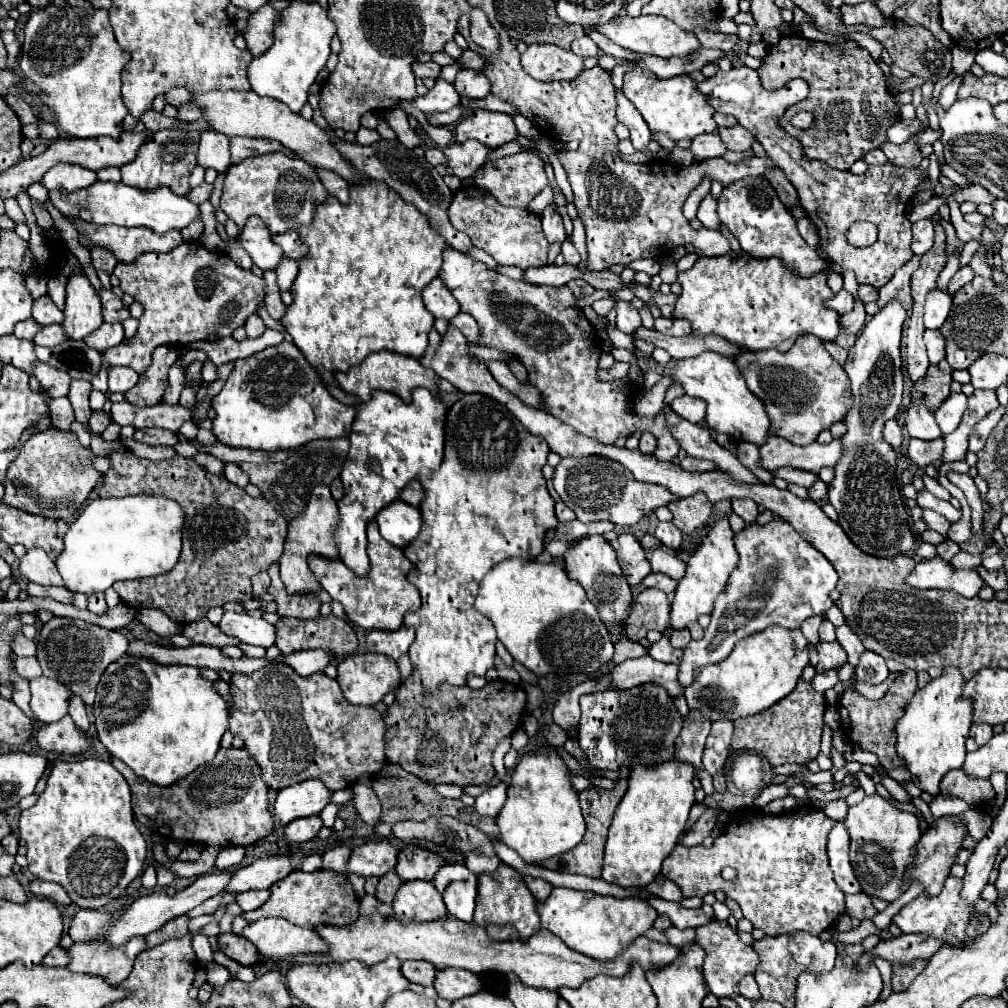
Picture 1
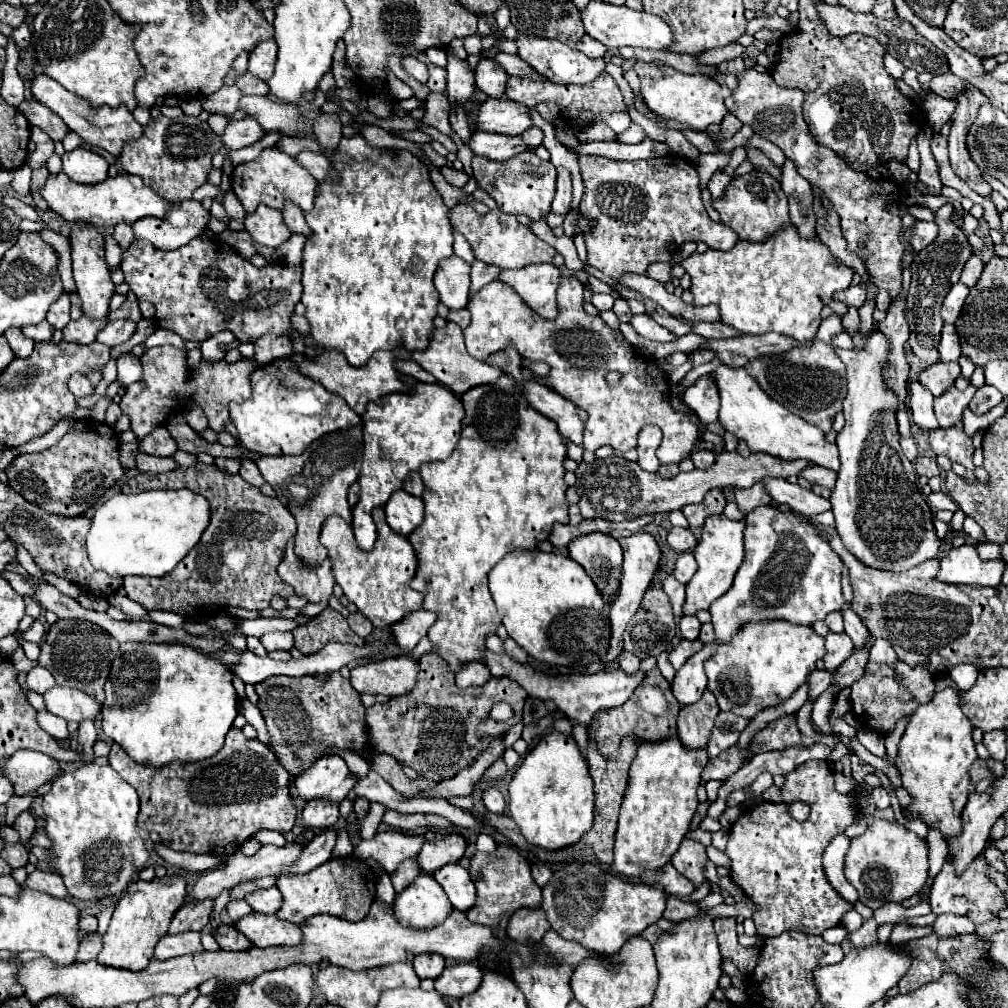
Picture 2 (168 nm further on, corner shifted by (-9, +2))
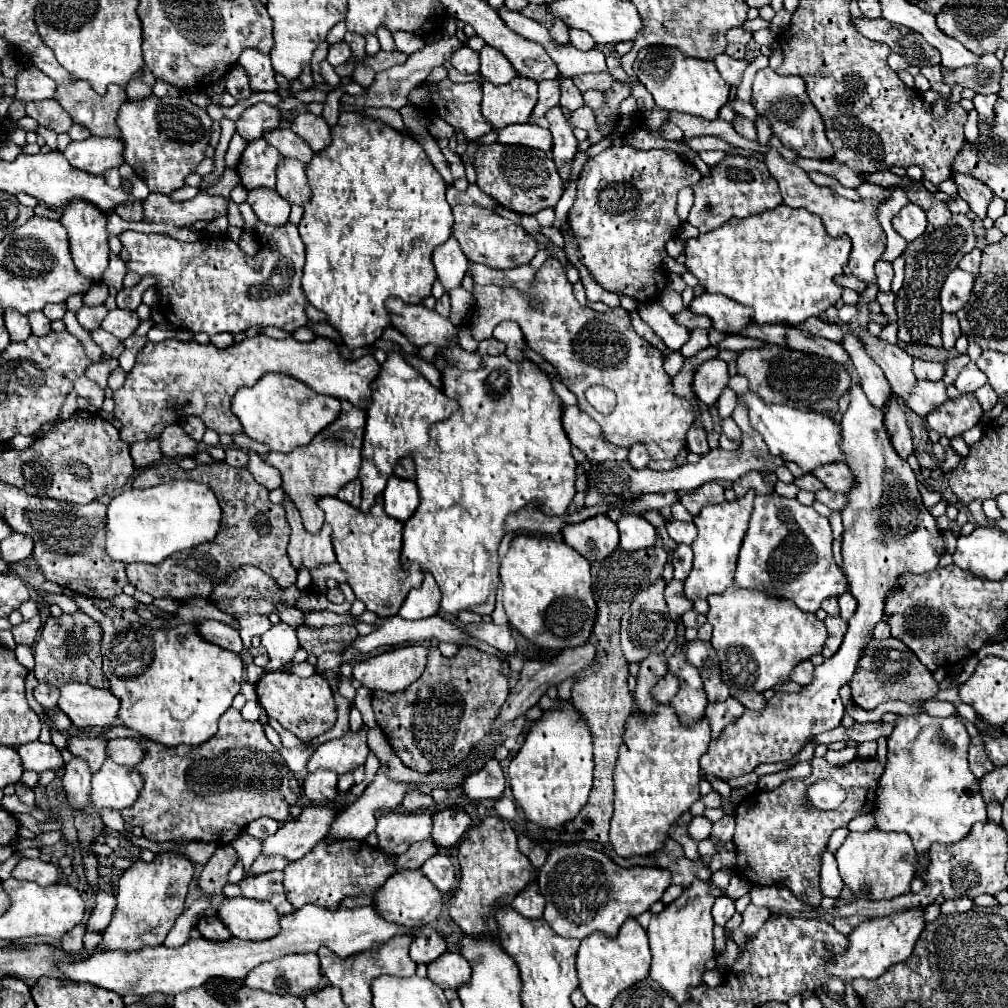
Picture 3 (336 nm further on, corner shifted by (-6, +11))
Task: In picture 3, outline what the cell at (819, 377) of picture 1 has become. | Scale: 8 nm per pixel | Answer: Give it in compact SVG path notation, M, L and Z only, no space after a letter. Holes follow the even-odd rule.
M768 344L768 346L758 348L758 350L740 352L738 374L744 374L748 378L750 390L754 394L758 394L764 402L786 404L786 406L792 406L796 410L822 412L822 414L830 414L830 416L834 416L838 412L838 398L850 388L850 378L848 378L848 372L844 370L844 366L840 366L828 358L822 358L822 356L804 354L798 350L790 350L790 348L782 348L782 346L774 346L774 344Z

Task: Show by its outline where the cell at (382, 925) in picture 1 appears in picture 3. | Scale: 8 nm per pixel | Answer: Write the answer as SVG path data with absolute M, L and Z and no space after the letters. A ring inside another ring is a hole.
M306 904L294 914L280 918L280 934L268 938L264 942L250 942L240 938L230 938L224 942L212 942L206 938L188 940L180 948L140 948L138 952L118 952L106 950L96 954L84 962L76 964L58 964L68 980L88 982L106 990L114 990L120 996L138 994L148 996L154 992L162 992L166 996L176 996L182 990L198 988L210 978L226 978L226 980L244 980L252 968L262 962L276 960L286 954L296 952L318 952L320 946L330 948L340 958L348 958L356 952L370 950L374 944L386 942L396 934L414 934L412 928L404 928L392 922L386 922L374 908L364 906L356 910L338 910L330 912L316 904Z

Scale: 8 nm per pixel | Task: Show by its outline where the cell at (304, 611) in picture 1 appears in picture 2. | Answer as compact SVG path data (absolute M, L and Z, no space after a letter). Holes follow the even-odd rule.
M293 539L285 547L285 557L277 567L279 577L289 583L297 595L305 597L307 603L325 603L329 601L335 579L331 575L329 559L323 561L317 569L307 569L293 553Z

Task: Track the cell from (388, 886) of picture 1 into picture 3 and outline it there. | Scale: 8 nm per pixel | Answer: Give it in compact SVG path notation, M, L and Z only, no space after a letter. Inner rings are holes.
M428 838L418 844L412 844L410 850L406 850L402 856L398 856L396 866L398 866L398 870L418 870L434 854L438 854L438 846L434 844L432 838Z

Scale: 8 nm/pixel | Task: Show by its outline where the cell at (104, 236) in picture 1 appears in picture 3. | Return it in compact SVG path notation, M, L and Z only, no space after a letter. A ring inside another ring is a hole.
M198 192L192 200L172 202L164 194L150 194L144 200L144 218L154 222L168 222L178 228L192 226L198 220L214 220L228 212L228 198L210 196L206 192Z

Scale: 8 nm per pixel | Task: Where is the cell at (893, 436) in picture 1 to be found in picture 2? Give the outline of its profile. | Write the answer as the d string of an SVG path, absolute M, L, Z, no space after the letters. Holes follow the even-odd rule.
M901 437L901 447L903 447L903 453L907 455L909 461L915 461L917 459L917 445L913 441L913 437Z

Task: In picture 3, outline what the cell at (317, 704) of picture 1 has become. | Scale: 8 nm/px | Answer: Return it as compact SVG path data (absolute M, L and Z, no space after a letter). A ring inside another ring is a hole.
M268 672L256 684L256 694L260 706L266 714L290 730L296 738L308 742L324 732L328 732L336 722L336 704L334 695L326 678L314 674L310 678L300 678L290 672Z

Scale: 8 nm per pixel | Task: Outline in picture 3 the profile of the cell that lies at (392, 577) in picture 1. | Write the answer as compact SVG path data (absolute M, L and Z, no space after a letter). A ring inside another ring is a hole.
M324 496L318 500L318 506L326 514L326 522L332 526L332 544L342 570L348 572L348 584L352 586L358 600L366 604L370 612L376 612L382 618L398 614L408 592L422 584L422 570L418 566L402 568L400 550L402 550L402 528L404 524L386 516L382 496L376 498L376 504L368 514L362 514L358 508L334 498Z

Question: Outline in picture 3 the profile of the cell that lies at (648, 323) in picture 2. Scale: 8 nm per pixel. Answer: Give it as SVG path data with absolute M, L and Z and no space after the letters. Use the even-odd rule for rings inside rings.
M648 304L638 310L640 318L664 340L672 350L680 350L690 340L690 330L676 324L676 320L660 304Z

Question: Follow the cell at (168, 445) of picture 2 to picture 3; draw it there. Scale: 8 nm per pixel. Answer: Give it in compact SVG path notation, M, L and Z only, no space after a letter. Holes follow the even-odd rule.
M158 440L134 442L134 444L130 444L130 456L132 456L136 468L146 468L150 464L156 464L162 460L160 442Z

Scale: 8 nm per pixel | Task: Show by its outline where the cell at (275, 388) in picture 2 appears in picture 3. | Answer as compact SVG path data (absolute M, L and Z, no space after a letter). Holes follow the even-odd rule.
M266 374L256 386L240 388L232 400L232 412L240 418L244 432L276 452L292 452L298 446L310 444L310 440L334 422L340 414L340 402L334 396L322 396L312 392L306 384L284 376Z

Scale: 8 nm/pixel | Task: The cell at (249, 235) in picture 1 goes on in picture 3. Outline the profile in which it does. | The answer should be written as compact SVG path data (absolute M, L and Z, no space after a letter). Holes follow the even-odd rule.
M256 188L248 192L248 204L254 208L258 220L270 226L282 226L288 222L290 204L278 196L272 188Z

